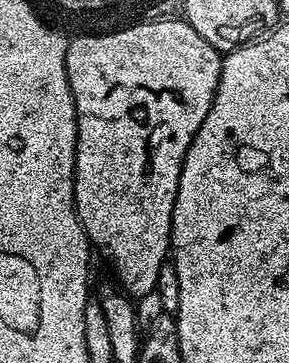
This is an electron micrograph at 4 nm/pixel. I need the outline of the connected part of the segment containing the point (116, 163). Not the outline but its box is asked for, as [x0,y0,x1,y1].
[67,19,222,301]

